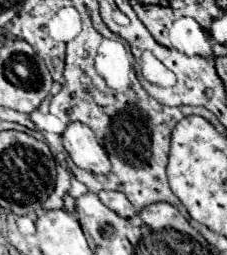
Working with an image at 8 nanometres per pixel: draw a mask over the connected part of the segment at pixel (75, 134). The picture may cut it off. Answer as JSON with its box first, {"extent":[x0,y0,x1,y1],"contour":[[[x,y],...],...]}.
{"extent":[63,123,111,175],"contour":[[[69,123],[65,129],[63,147],[79,169],[91,171],[93,175],[107,175],[111,171],[111,163],[107,151],[97,143],[93,131],[83,123]]]}

